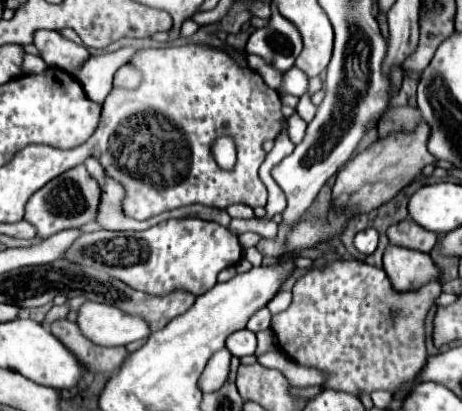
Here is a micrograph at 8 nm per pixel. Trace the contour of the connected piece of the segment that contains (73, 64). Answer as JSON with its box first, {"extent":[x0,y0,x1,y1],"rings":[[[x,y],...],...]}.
{"extent":[34,29,90,75],"rings":[[[39,29],[34,33],[34,45],[40,49],[42,59],[50,67],[60,67],[70,75],[76,75],[82,63],[90,59],[90,51],[62,37],[58,31]]]}

